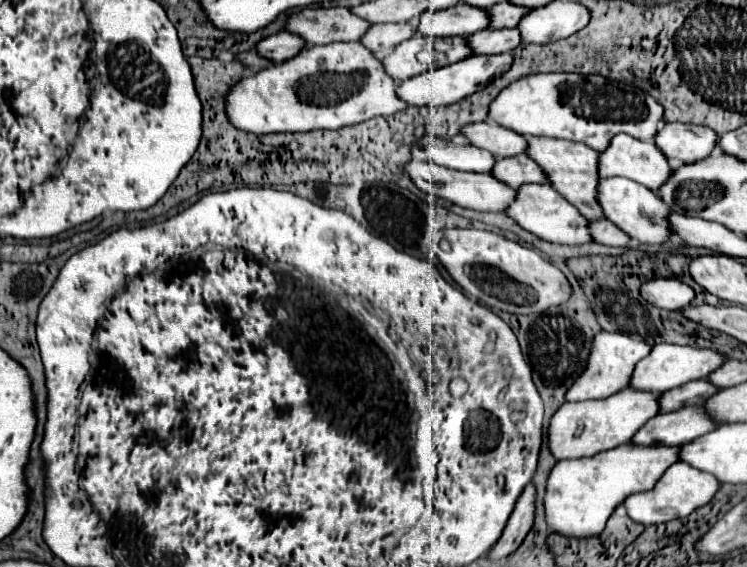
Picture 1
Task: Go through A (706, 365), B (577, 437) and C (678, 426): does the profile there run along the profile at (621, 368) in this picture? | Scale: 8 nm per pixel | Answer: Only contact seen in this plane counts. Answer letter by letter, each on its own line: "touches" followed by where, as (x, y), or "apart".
A: touches (635, 364)
B: touches (597, 398)
C: apart

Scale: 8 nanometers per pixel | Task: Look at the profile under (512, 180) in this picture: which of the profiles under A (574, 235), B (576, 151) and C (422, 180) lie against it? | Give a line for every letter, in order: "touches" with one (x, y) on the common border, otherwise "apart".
A: touches (532, 183)
B: touches (538, 166)
C: touches (501, 182)

